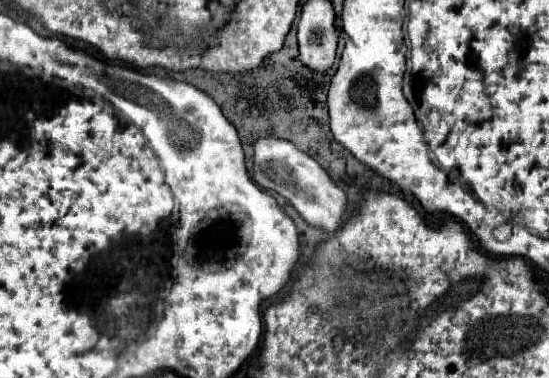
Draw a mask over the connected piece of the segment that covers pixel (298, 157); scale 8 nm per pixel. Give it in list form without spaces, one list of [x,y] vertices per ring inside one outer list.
[[[265,137],[255,141],[251,177],[263,189],[271,189],[283,195],[309,225],[325,229],[329,233],[341,227],[341,217],[347,205],[345,193],[331,181],[327,171],[313,157],[297,149],[291,141],[275,139],[275,137]]]

